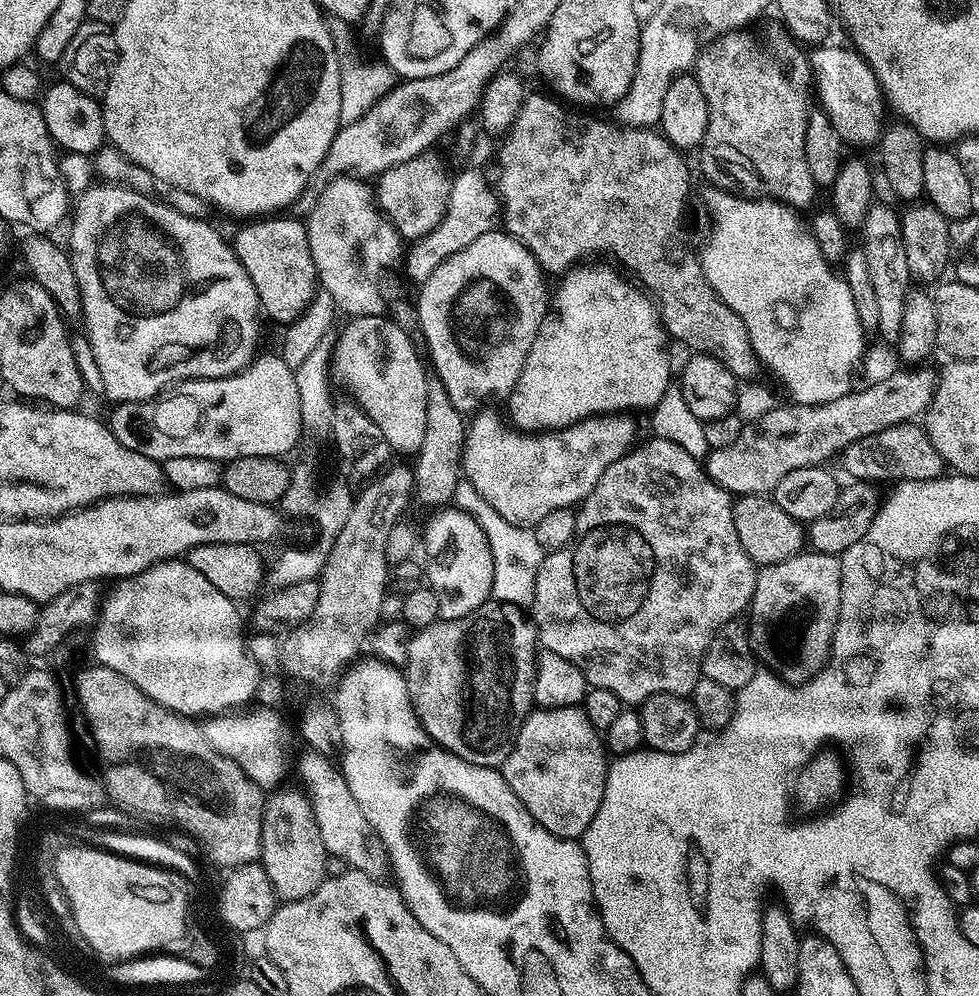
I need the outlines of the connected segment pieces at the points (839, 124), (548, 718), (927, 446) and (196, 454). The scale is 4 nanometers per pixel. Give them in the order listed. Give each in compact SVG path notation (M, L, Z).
M825 42L813 47L810 52L810 63L814 77L814 92L818 97L819 107L828 115L834 130L844 139L845 145L856 148L864 148L867 144L875 145L879 141L885 127L884 112L886 113L886 101L884 92L880 88L878 78L874 70L870 70L868 63L861 58L860 53L851 46L843 48L840 44Z
M583 707L536 708L522 722L514 746L502 765L502 771L510 790L514 790L518 798L522 798L522 806L526 806L526 810L530 810L538 823L550 830L550 834L579 841L590 822L594 822L594 814L598 814L602 806L609 763L605 741L590 718L586 718Z
M916 422L890 426L878 434L862 438L842 449L839 460L845 474L852 476L848 478L856 482L938 480L946 472L942 454L934 450L934 442L930 442L928 433Z
M280 354L257 355L248 367L233 376L209 380L185 380L175 385L174 390L151 400L136 400L132 404L117 403L112 417L106 423L114 438L138 454L161 462L170 458L214 458L227 462L234 458L251 456L287 457L287 452L302 440L302 409L299 405L298 385L293 368L287 365Z

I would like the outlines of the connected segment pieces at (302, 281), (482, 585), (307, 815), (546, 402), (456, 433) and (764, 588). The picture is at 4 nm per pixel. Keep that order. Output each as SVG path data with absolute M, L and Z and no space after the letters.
M260 218L245 223L248 225L237 234L234 247L246 274L250 274L250 282L254 282L263 315L287 326L298 319L317 296L318 273L310 254L305 221L276 219L280 218Z
M450 506L444 511L444 523L429 526L423 535L430 560L426 562L426 580L438 596L440 616L445 620L465 617L491 597L493 554L480 523L464 511Z
M276 790L267 797L262 818L259 863L266 870L266 878L274 886L281 901L301 900L326 878L326 858L329 856L322 842L322 834L312 817L312 804L301 792Z
M584 262L584 265L581 263L579 266L572 266L559 277L560 285L554 288L554 295L551 297L548 313L544 315L542 326L534 338L534 346L530 346L530 354L526 354L526 362L522 366L522 374L518 378L514 391L507 397L508 410L512 414L512 416L510 415L511 421L522 430L568 428L569 425L576 424L579 420L585 420L587 416L626 414L632 410L630 408L651 410L656 407L658 398L662 398L662 394L673 379L674 372L668 369L668 352L664 349L666 333L663 324L660 323L660 313L653 297L643 287L633 283L627 275L624 275L625 277L619 276L614 269L607 268L604 264L586 263L590 262Z
M435 374L426 382L426 431L422 437L420 451L414 457L414 496L424 504L447 505L454 494L454 486L462 478L464 458L464 433L466 416L450 402L446 386Z
M802 550L796 556L777 564L765 564L757 571L756 585L750 605L752 624L747 625L752 638L752 650L762 661L765 669L791 684L811 680L828 662L832 655L832 639L842 602L842 566L840 556L831 552Z

